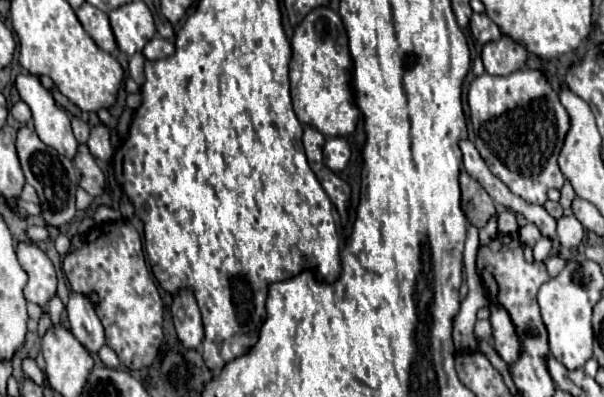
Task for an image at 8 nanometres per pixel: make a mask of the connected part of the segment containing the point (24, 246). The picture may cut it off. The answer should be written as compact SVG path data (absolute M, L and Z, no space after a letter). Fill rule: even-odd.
M28 241L20 243L16 253L22 269L28 273L28 285L24 289L26 299L30 303L46 307L50 299L56 295L56 287L58 287L52 261L42 249L38 249L34 243L28 243Z

